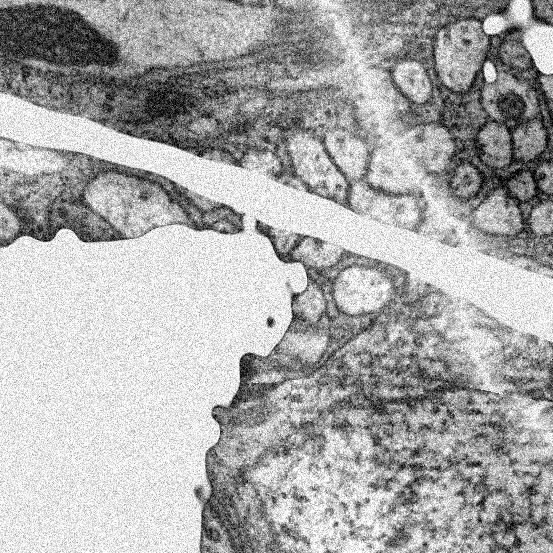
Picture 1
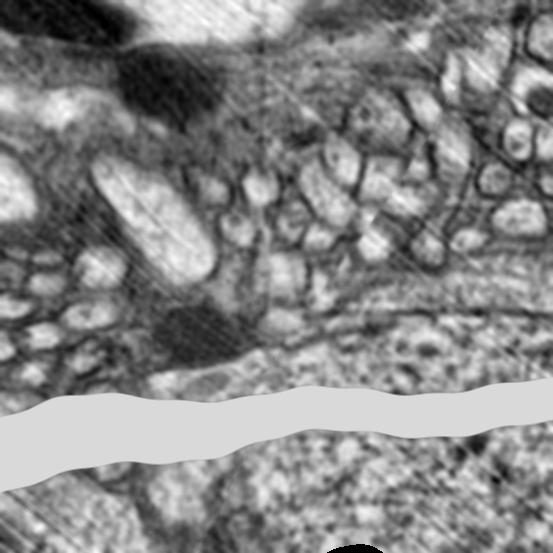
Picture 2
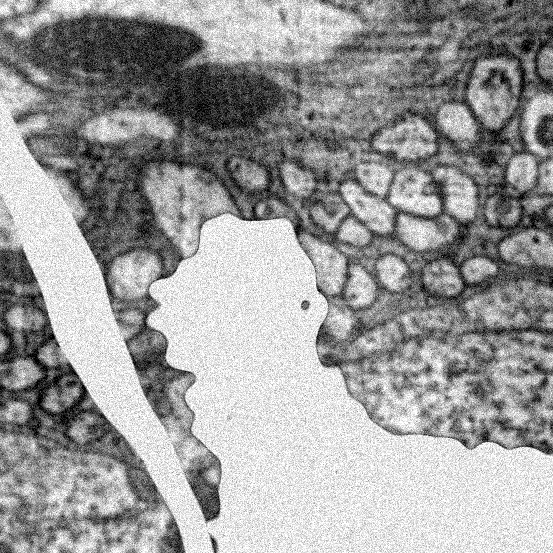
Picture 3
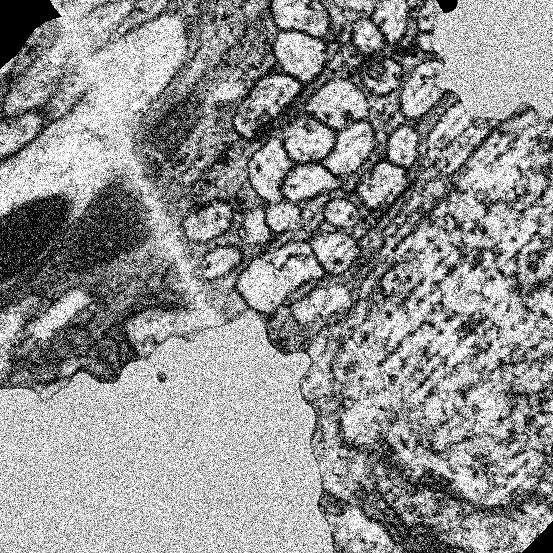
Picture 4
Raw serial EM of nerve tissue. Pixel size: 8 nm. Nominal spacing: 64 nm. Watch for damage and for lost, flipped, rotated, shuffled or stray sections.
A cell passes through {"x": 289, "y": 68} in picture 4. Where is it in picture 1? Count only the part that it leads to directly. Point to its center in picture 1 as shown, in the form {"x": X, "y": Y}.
{"x": 412, "y": 77}

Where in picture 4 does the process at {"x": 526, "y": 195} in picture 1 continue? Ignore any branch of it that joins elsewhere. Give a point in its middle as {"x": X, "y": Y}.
{"x": 426, "y": 41}

